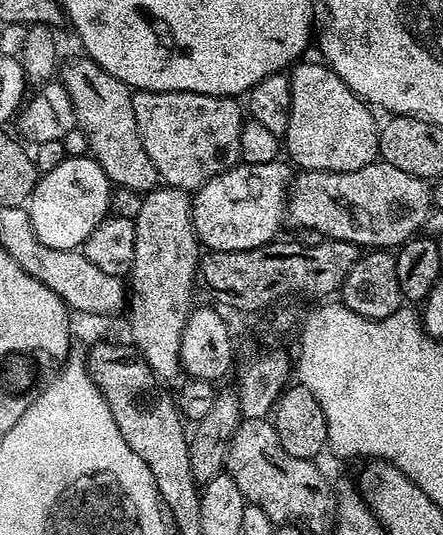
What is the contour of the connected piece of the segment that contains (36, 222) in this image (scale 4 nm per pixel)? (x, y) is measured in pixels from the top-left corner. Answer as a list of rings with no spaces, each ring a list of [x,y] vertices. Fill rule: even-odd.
[[[68,157],[53,167],[53,171],[42,174],[30,193],[31,226],[37,239],[50,249],[79,249],[83,241],[89,239],[93,227],[108,216],[111,192],[111,181],[94,157]]]

